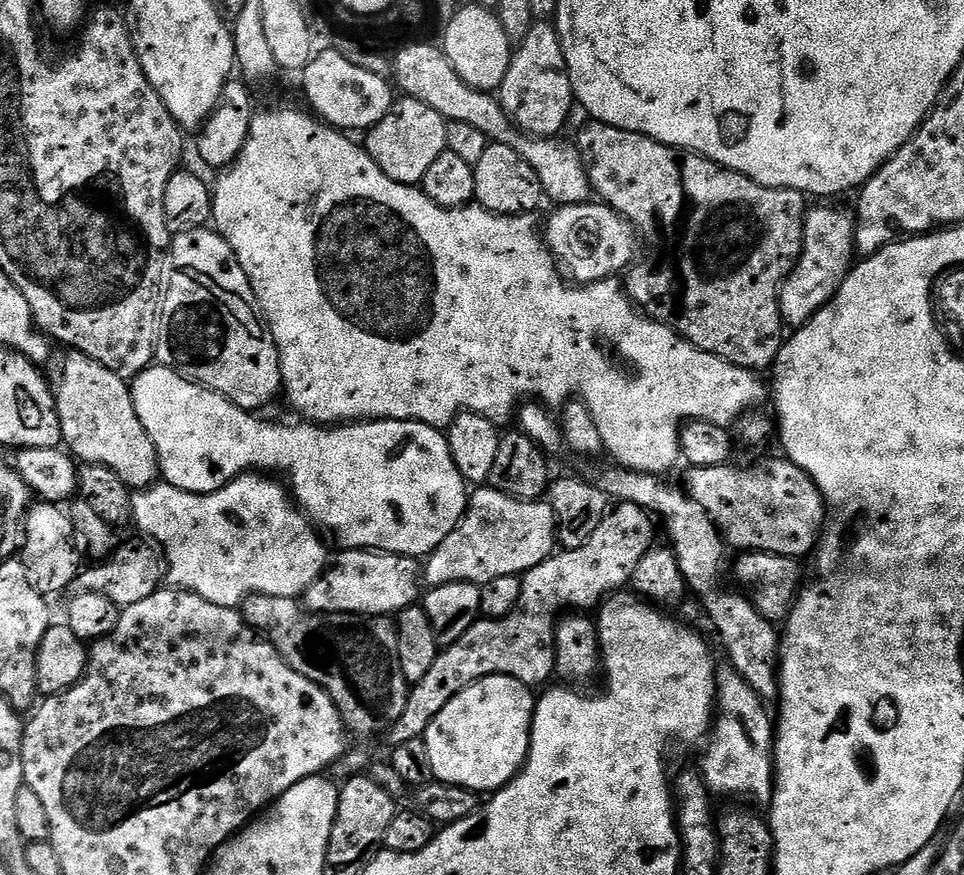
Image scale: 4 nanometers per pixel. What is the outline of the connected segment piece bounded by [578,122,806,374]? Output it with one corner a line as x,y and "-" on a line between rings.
599,122
589,123
589,128
578,139
580,155
588,166
588,177
592,182
595,195
603,203
614,209
620,216
624,216
636,229
637,233
652,247
652,257
649,260
633,263
627,269
628,288
626,295
633,305
650,320
657,320
668,328
673,328
683,340
689,340
694,346
722,358
739,368
748,368
757,374
763,373
763,368
771,369
775,365
780,347
786,339
786,325
780,313
780,288
788,279
796,261
800,259
800,251
804,245
804,220
806,217
805,193
795,192
789,188
767,188
751,180
740,172
724,168
699,156
697,152
686,152
682,148
672,148
669,144
658,142
641,132
631,132
615,128
609,124

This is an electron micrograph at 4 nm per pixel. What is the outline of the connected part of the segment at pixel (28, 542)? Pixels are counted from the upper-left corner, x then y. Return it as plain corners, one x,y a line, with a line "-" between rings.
47,502
33,503
28,509
28,520
24,524
24,547
22,563
28,571
28,580
46,598
59,592
68,592
82,571
82,553
74,534
74,522
63,507

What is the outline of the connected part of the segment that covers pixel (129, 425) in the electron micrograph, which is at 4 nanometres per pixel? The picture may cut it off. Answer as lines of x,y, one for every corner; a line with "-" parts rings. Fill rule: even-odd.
71,350
63,354
65,356
60,364
60,373
57,374
56,380
54,378
54,393
57,414
61,422
63,447
77,461
84,464
101,464
114,470
114,474
118,474
118,478
122,478
122,482
126,482
133,490
152,487
162,476
160,459
150,434
146,434
146,426
142,426
142,418
138,418
138,410
134,410
134,398
129,381
114,374
114,370
106,370
106,366
94,362
86,354

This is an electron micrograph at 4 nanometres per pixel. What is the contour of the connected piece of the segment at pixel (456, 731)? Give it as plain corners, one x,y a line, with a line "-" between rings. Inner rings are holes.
487,676
450,698
450,702
442,706
442,714
430,722
422,737
430,754
433,777
441,784
462,786
477,794
491,794
505,788
520,774
528,758
528,747
532,741
532,715
536,713
537,702
532,692
533,689
518,682
518,678

